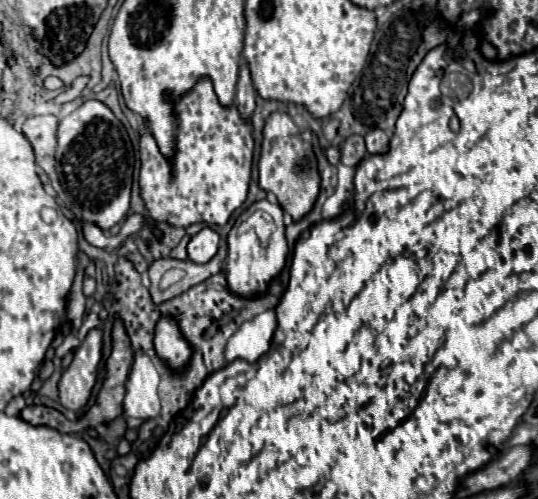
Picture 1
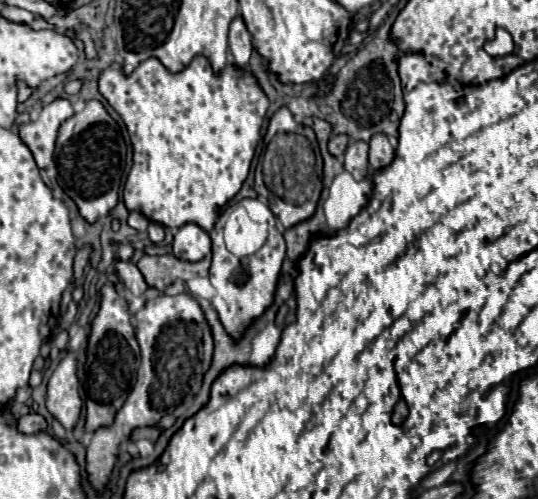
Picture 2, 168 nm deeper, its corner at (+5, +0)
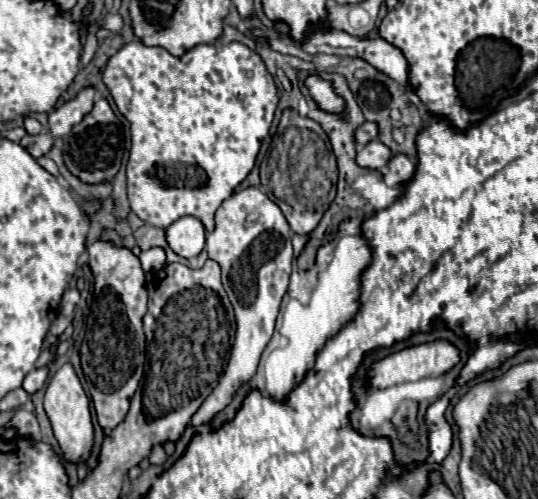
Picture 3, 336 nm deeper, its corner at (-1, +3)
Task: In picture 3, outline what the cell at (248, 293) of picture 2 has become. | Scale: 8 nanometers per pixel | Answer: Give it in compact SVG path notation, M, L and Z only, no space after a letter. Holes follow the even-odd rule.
M247 187L233 193L217 209L215 231L207 237L207 253L213 261L221 265L223 285L233 303L235 317L237 317L237 335L235 335L235 345L231 349L229 365L219 385L193 415L191 421L193 425L209 423L219 411L223 411L231 403L235 391L243 383L247 383L257 371L259 357L273 335L275 317L279 313L279 305L289 283L289 273L293 263L291 229L281 209L265 193L261 193L257 187ZM235 213L245 213L245 215L261 213L261 219L257 223L247 223L243 219L243 227L239 229L239 219Z

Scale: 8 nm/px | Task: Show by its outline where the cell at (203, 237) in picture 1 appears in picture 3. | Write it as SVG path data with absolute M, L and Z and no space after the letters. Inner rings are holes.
M181 217L171 223L165 231L165 237L169 247L185 259L197 257L205 247L205 227L201 227L201 221L193 217Z

